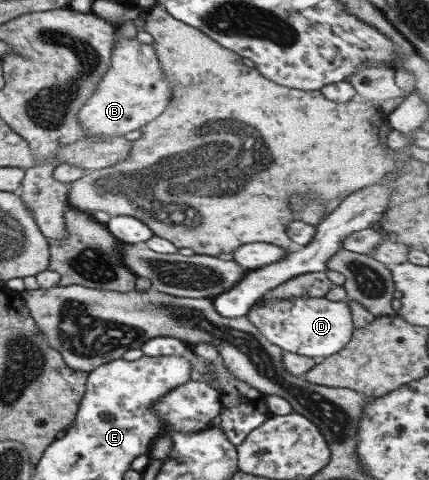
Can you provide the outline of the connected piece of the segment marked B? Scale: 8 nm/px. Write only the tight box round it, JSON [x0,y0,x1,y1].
[76,34,172,137]

